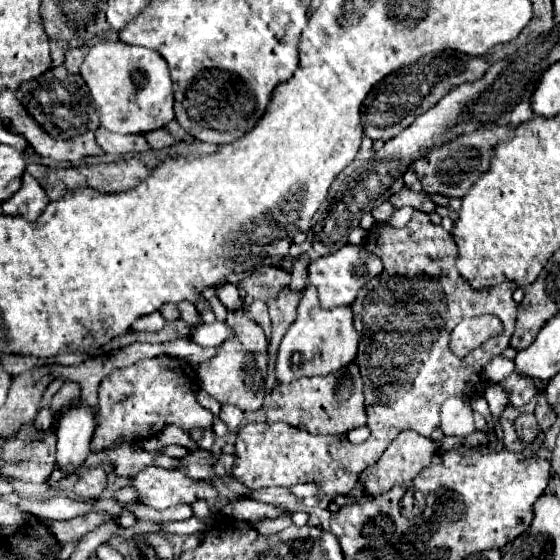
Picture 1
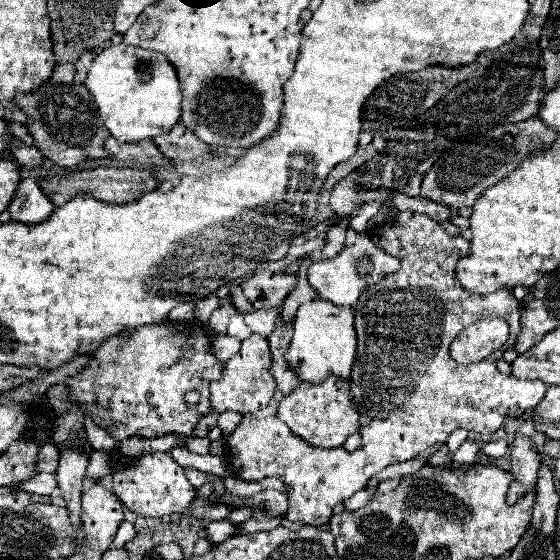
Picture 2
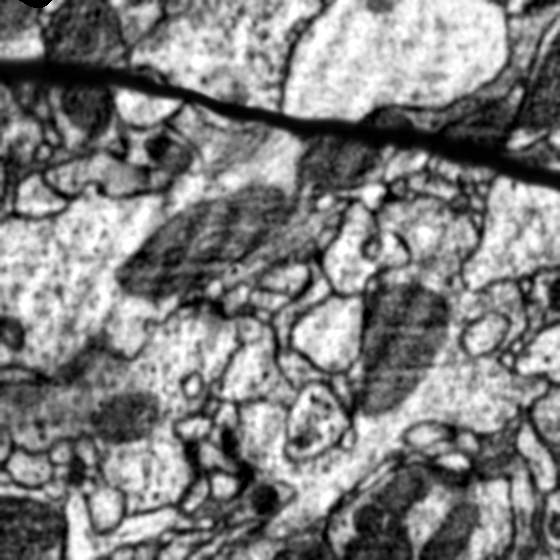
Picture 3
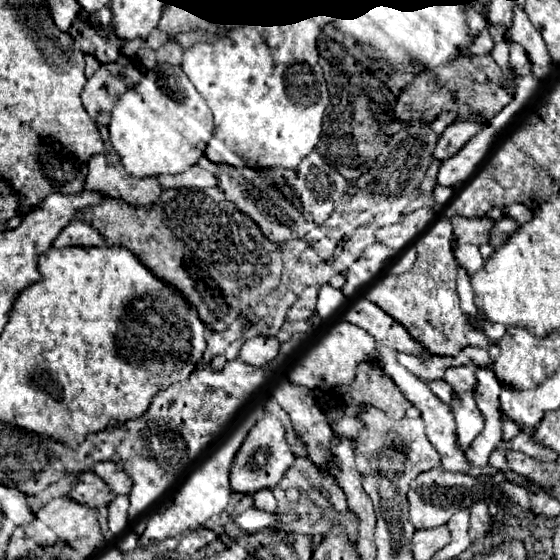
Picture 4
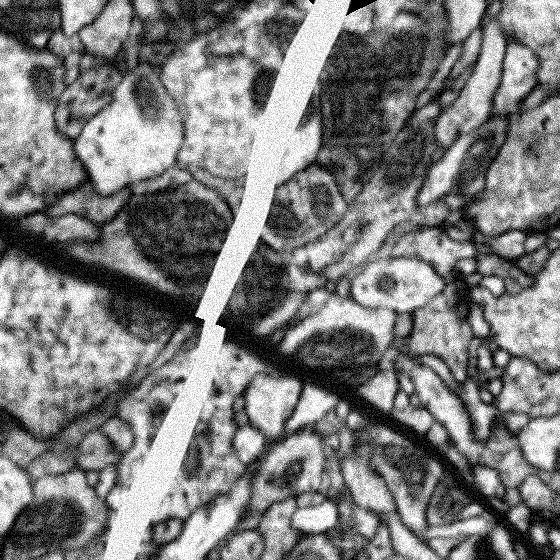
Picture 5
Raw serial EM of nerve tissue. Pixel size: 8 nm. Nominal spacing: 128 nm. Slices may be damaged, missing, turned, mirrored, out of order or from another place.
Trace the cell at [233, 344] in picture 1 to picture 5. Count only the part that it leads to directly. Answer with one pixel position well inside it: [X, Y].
[271, 402]

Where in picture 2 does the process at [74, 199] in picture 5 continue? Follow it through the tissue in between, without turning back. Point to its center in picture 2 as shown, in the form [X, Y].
[63, 117]

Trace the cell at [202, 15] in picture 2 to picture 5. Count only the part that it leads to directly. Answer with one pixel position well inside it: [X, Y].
[231, 86]

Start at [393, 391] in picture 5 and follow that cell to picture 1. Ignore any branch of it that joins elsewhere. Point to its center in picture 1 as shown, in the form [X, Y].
[322, 342]

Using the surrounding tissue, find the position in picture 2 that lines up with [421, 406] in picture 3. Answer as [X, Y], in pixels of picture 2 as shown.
[419, 418]

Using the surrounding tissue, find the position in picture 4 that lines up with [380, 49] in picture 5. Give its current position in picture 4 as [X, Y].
[383, 42]

